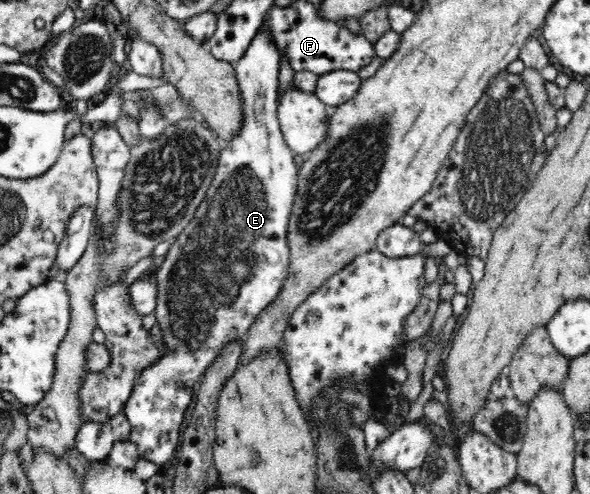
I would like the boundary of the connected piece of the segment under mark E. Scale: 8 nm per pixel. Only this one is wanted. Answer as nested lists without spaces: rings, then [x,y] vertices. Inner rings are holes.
[[[261,28],[257,32],[251,45],[247,48],[245,54],[233,64],[235,69],[236,81],[238,84],[238,91],[241,97],[241,109],[243,109],[242,123],[234,132],[234,136],[228,140],[228,145],[225,149],[221,150],[219,154],[219,162],[216,166],[215,176],[213,177],[211,186],[207,190],[203,202],[197,208],[195,212],[195,218],[187,224],[187,228],[183,230],[179,236],[177,236],[177,242],[175,242],[173,248],[167,252],[165,261],[160,265],[157,272],[157,308],[156,320],[162,328],[162,340],[163,345],[167,345],[167,351],[169,354],[165,358],[161,358],[155,366],[147,366],[147,370],[143,370],[143,374],[137,378],[135,386],[133,386],[133,392],[127,400],[127,404],[124,406],[122,413],[128,418],[130,422],[130,433],[128,434],[128,440],[137,446],[140,459],[153,462],[155,465],[163,467],[166,462],[171,460],[175,450],[177,450],[177,442],[179,442],[179,428],[183,422],[183,414],[185,409],[191,402],[191,388],[197,380],[201,380],[203,371],[206,370],[217,353],[222,349],[222,346],[235,337],[244,338],[249,330],[249,327],[255,322],[255,317],[258,316],[260,310],[270,303],[275,295],[282,289],[284,278],[287,274],[289,264],[289,247],[287,247],[286,228],[289,220],[289,213],[294,200],[297,182],[297,165],[293,161],[294,153],[287,146],[284,136],[280,129],[280,122],[278,121],[278,88],[279,88],[279,66],[280,56],[277,49],[275,49],[275,43],[271,43],[267,31]]]

